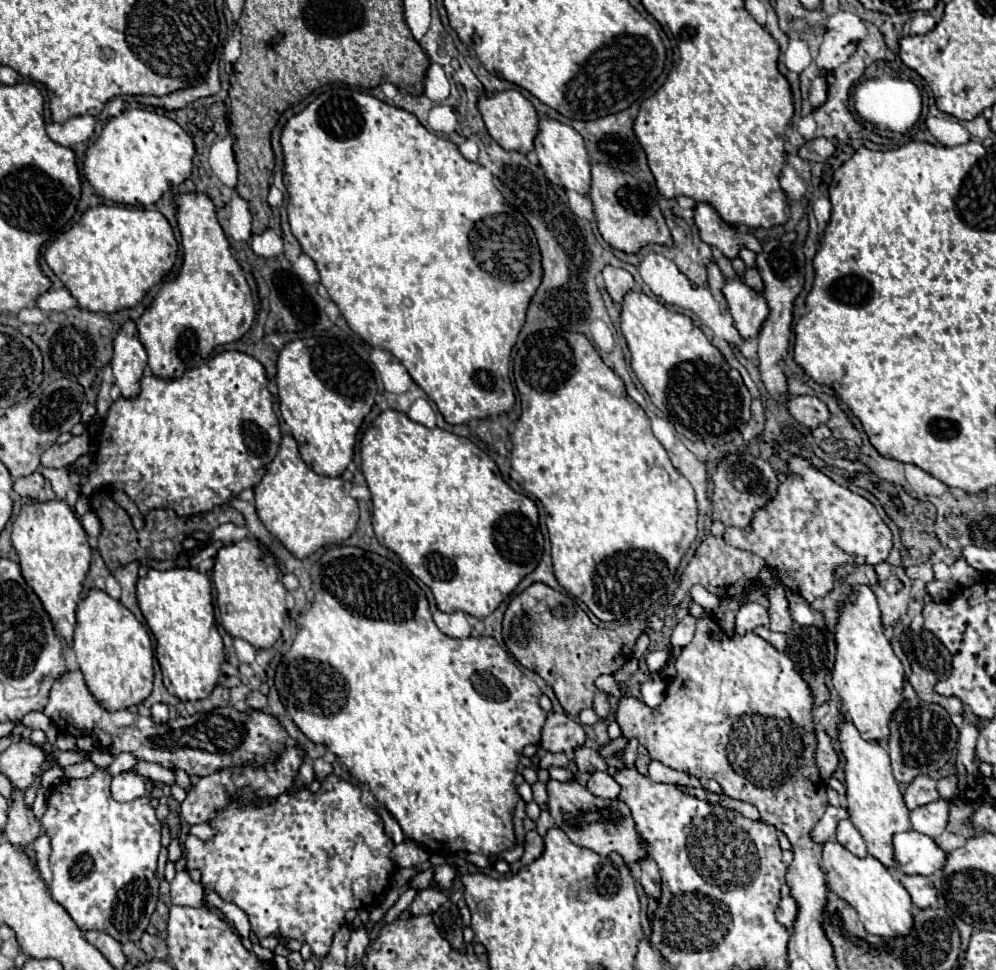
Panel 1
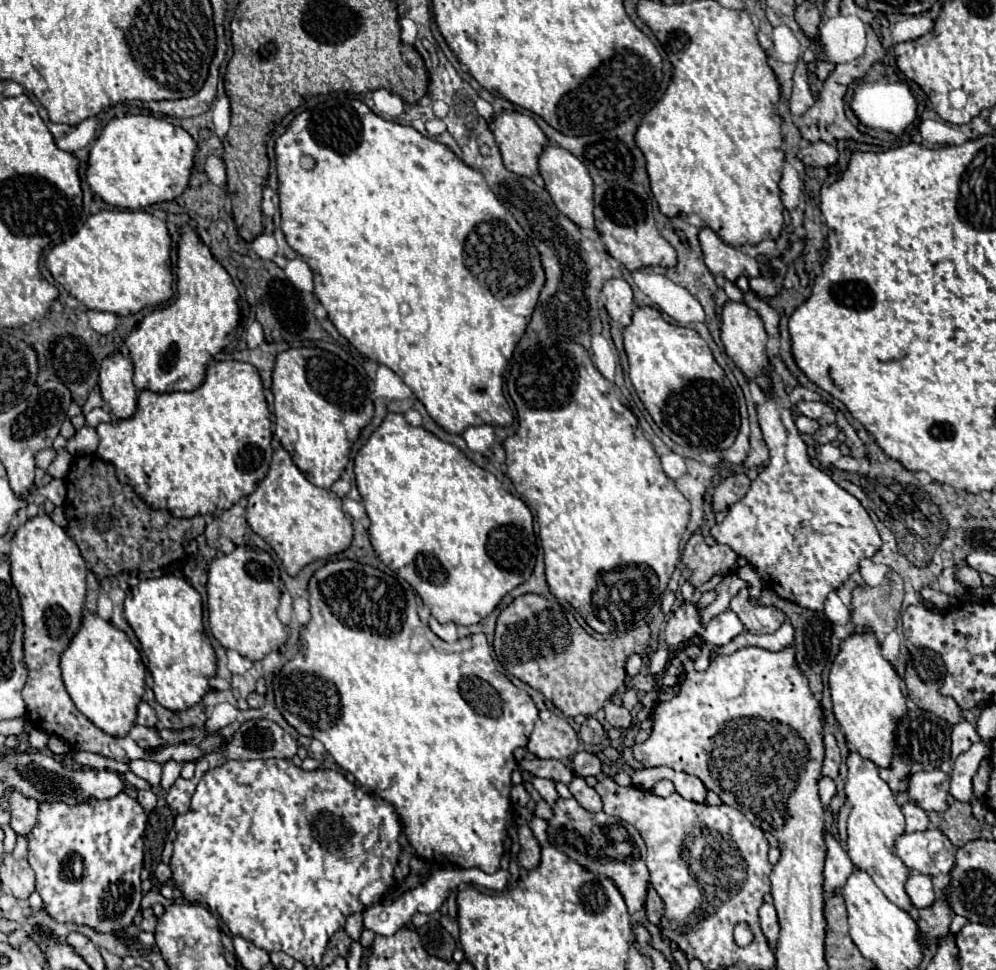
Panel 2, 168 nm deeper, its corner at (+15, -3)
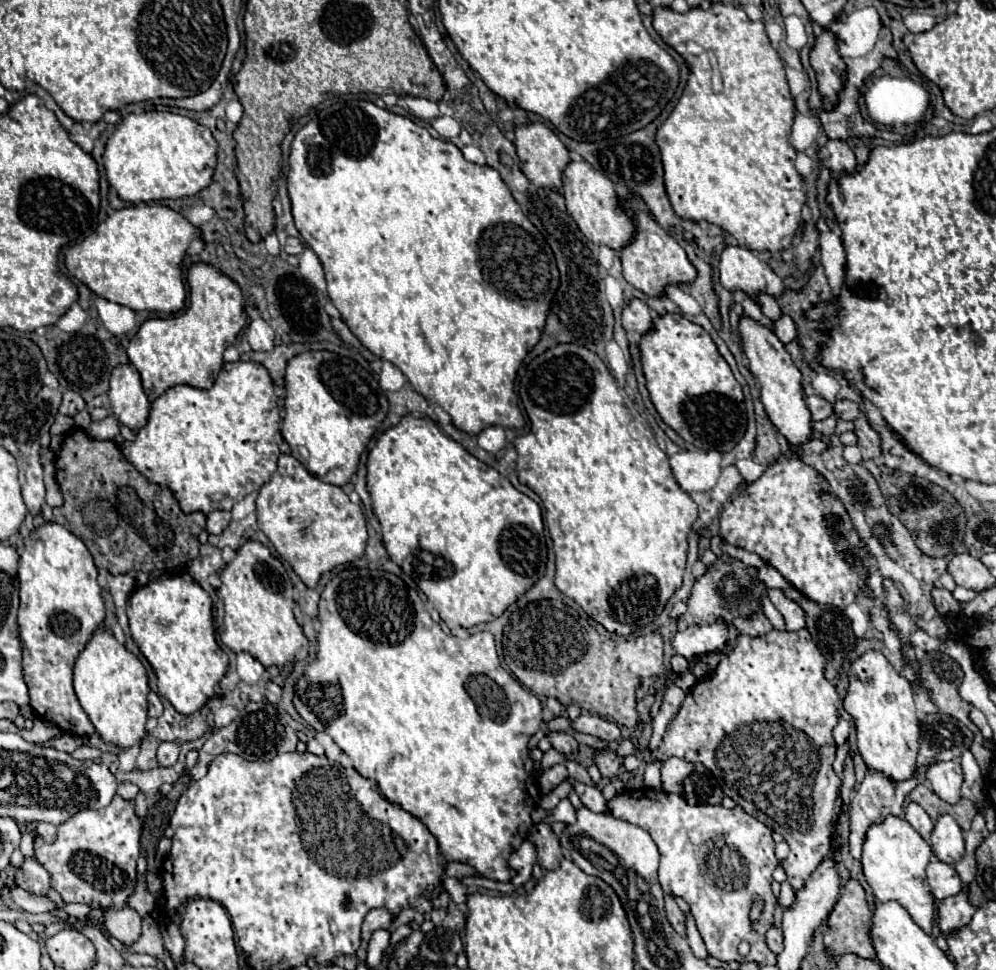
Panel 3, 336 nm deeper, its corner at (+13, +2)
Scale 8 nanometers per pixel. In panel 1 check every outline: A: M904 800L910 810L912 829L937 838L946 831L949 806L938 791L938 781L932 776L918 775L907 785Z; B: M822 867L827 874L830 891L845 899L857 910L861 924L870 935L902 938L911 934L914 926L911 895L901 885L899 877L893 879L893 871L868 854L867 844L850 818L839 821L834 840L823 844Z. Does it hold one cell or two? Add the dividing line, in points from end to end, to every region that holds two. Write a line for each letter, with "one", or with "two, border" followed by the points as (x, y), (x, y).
A: two, border (942, 798), (932, 800), (910, 810)
B: two, border (834, 840), (856, 856), (862, 857), (868, 854)

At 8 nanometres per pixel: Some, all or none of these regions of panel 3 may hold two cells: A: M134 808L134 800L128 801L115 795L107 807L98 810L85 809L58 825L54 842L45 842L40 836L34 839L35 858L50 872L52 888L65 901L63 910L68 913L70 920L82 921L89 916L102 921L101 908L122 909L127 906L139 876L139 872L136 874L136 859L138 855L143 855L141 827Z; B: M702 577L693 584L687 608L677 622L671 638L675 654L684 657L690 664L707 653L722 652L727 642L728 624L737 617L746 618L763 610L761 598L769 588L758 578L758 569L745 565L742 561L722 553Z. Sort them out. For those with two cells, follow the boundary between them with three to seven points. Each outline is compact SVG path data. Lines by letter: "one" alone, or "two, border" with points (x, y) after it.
A: two, border (66, 904), (68, 902), (81, 902), (100, 908)
B: two, border (727, 624), (723, 620), (715, 620), (709, 624), (690, 624), (681, 630), (675, 631)

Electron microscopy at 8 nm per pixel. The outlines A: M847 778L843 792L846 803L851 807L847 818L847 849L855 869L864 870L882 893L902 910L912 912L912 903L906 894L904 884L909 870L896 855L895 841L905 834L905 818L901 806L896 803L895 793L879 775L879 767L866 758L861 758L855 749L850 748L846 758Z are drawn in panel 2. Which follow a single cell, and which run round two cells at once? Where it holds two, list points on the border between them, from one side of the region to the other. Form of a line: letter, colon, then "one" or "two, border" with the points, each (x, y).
A: one

